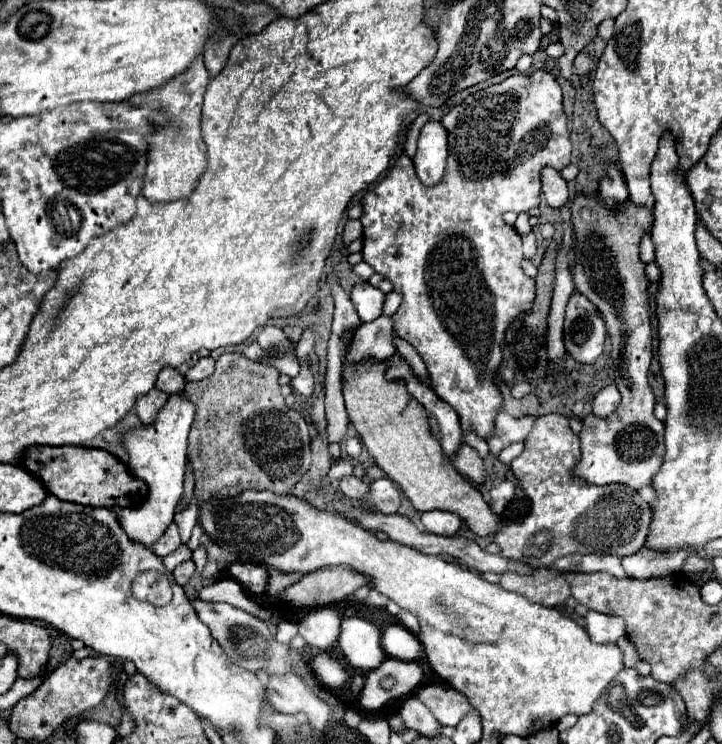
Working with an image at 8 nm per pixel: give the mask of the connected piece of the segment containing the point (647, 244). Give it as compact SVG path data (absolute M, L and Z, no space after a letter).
M646 234L646 238L642 238L642 242L640 242L640 252L642 252L642 260L644 262L654 262L654 244L652 244L652 240L650 240L650 236Z

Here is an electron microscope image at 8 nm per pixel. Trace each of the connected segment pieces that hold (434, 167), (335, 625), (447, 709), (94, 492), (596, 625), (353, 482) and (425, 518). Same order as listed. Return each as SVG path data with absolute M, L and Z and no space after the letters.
M430 120L420 132L418 152L414 158L414 168L420 182L426 186L436 186L444 176L446 158L448 158L446 128L440 122Z
M334 608L310 610L300 620L300 636L318 650L328 650L340 634L340 616Z
M422 686L416 692L416 698L426 704L434 716L438 716L438 722L444 726L456 726L462 716L466 716L472 710L470 700L454 690L454 688L442 688L442 686Z
M30 446L22 454L22 464L34 478L38 478L50 494L60 500L94 506L94 508L112 508L112 506L126 506L126 496L130 490L138 496L146 494L146 484L134 476L130 470L116 460L110 452L98 448L84 448L84 446Z
M590 610L584 616L584 620L586 620L586 632L594 642L608 644L626 636L626 624L620 616L610 616L610 614L600 614Z
M350 476L350 478L342 478L342 480L340 480L340 490L342 490L342 494L346 494L348 498L362 502L364 496L370 492L370 484L364 482L364 480L358 480L358 478L354 478L354 476Z
M444 510L424 512L422 514L422 524L432 534L454 536L454 534L458 534L458 530L462 526L462 518L458 518L458 514L454 514L454 512L444 512Z

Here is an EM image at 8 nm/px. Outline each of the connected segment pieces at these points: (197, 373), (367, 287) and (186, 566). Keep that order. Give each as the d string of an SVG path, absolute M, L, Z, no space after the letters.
M212 356L200 358L200 360L188 370L186 380L188 380L188 382L190 382L190 380L204 380L204 378L208 378L208 376L214 372L214 366L216 366L216 362L214 362Z
M360 282L354 286L350 298L352 298L362 322L370 322L370 320L382 316L382 306L384 306L386 294L380 288L374 288L368 282Z
M188 560L188 562L182 562L180 566L176 566L174 568L174 572L172 572L172 576L174 576L174 580L176 580L176 584L180 584L180 586L184 586L188 580L190 580L190 576L194 574L194 562L192 560Z

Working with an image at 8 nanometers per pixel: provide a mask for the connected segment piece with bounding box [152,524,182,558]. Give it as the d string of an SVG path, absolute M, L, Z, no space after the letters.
M170 524L168 530L166 530L166 534L152 546L152 550L154 550L154 554L158 554L160 558L164 558L164 556L168 556L170 552L174 552L180 544L182 544L182 542L180 542L180 534L178 534L178 526L176 526L176 524Z

